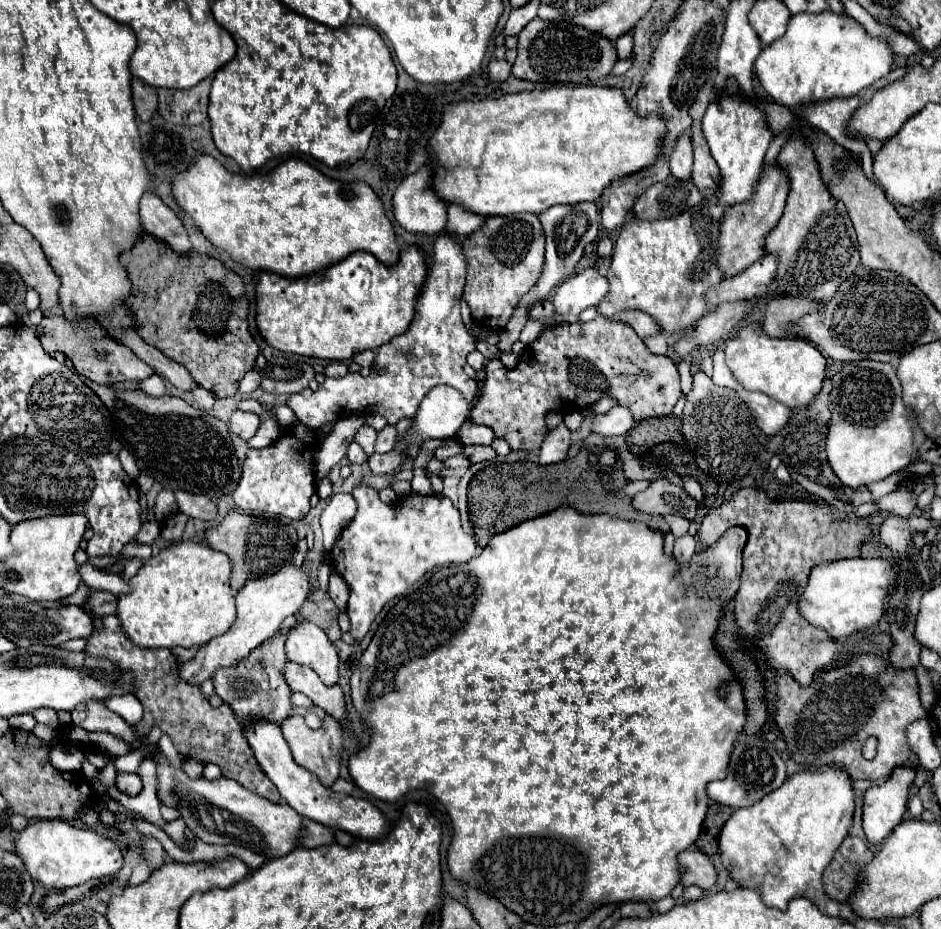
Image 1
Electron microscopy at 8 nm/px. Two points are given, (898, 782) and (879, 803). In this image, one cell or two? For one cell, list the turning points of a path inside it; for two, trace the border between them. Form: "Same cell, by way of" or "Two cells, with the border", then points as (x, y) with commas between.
Same cell, by way of (888, 793)

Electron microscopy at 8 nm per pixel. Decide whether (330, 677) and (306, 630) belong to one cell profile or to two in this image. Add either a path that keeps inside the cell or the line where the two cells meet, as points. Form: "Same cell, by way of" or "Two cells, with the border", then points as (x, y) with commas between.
Same cell, by way of (312, 654)

